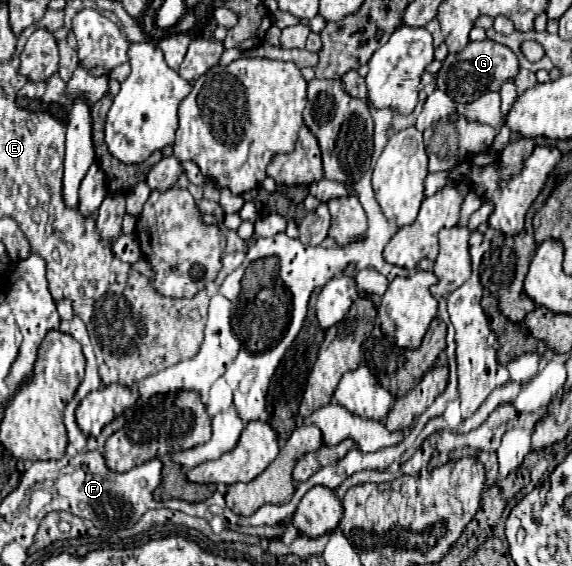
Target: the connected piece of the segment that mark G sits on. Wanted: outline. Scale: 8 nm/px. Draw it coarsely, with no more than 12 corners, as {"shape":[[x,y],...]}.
{"shape":[[491,39],[449,53],[437,89],[457,105],[519,71],[515,53]]}

